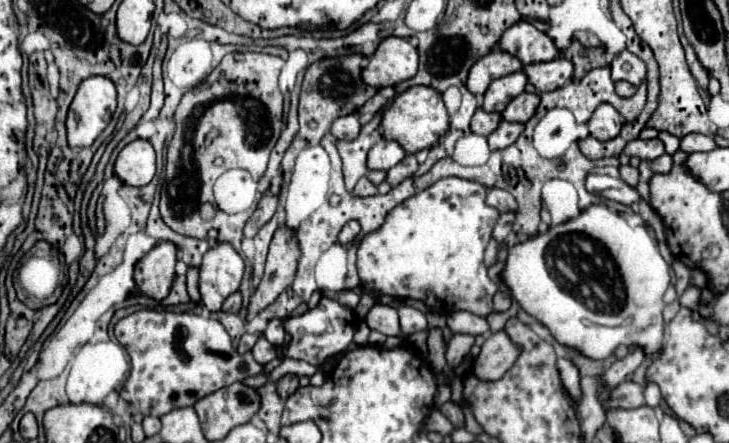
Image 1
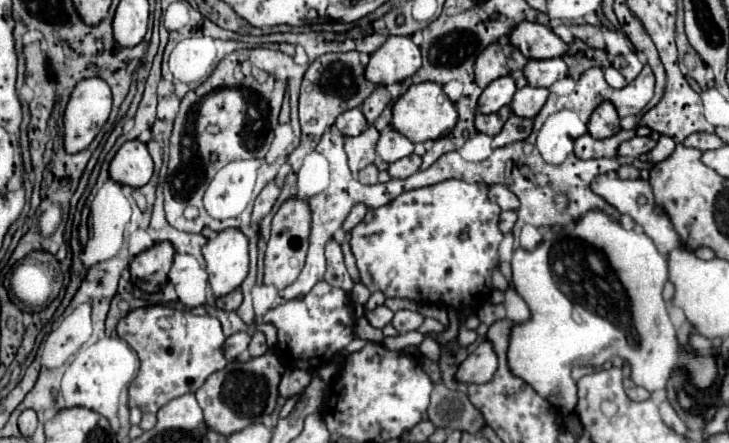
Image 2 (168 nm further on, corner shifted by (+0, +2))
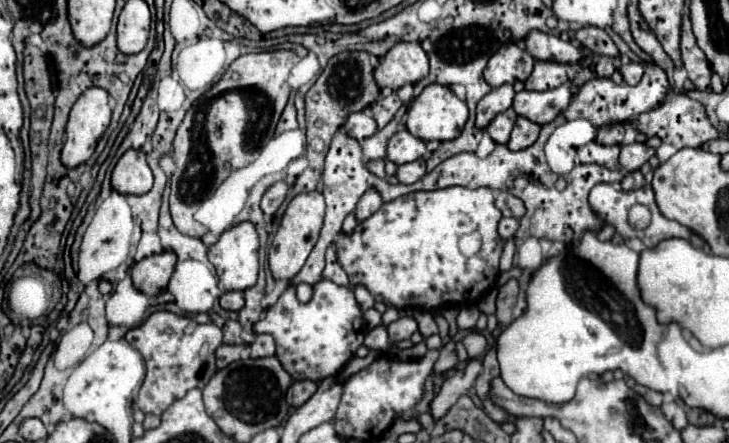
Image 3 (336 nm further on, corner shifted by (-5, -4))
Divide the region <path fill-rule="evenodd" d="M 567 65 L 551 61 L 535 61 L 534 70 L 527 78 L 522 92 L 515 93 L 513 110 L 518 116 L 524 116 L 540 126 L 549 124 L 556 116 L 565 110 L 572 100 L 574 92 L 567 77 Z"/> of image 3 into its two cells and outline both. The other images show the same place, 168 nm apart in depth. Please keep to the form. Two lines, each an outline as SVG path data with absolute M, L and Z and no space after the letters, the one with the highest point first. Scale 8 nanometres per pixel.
M535 61L534 70L524 86L529 91L542 92L571 84L567 77L567 68L567 65L559 62Z
M571 84L542 92L524 89L515 93L513 110L518 116L524 116L542 127L567 108L573 94Z

